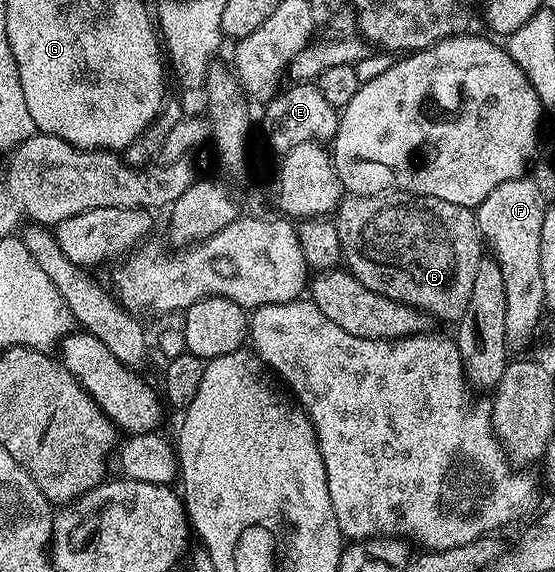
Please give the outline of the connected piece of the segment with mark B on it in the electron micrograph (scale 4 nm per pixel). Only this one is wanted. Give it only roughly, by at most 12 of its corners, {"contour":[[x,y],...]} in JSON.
{"contour":[[410,192],[350,194],[342,259],[430,318],[466,315],[477,215]]}

